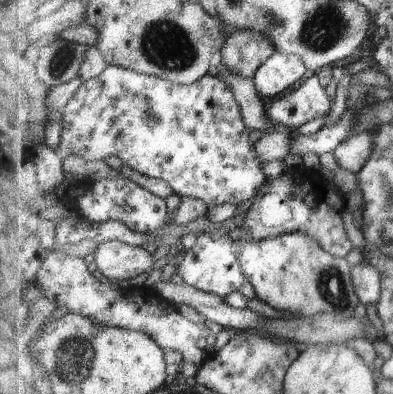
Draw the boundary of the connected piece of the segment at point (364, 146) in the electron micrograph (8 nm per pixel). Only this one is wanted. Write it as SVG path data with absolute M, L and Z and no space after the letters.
M365 131L358 135L351 135L344 140L333 152L337 164L357 175L370 159L374 149L374 135L371 131Z

